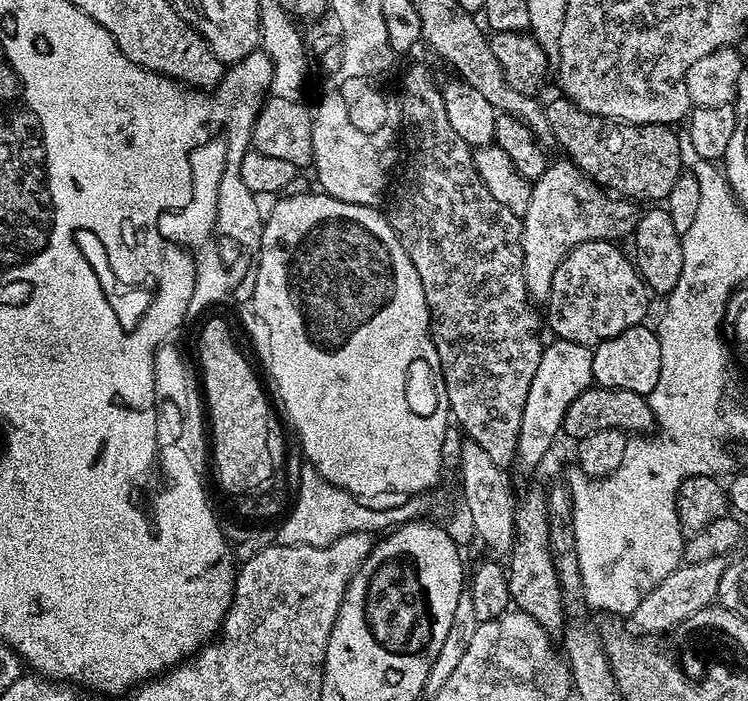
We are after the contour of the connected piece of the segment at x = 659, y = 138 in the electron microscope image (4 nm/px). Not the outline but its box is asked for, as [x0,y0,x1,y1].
[543,98,685,201]

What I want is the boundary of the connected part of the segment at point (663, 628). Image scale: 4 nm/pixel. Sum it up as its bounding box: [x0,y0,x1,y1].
[630,556,729,632]

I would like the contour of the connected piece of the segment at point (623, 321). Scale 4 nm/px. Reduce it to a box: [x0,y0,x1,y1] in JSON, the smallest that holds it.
[546,240,650,346]

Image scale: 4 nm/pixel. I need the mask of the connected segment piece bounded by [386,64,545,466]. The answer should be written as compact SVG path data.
M412 64L400 76L398 84L398 99L400 102L400 126L402 129L402 163L399 165L400 177L395 177L387 197L388 208L386 215L392 223L392 229L398 234L402 246L410 254L410 262L414 262L414 270L418 270L418 278L422 278L422 290L426 290L426 306L428 307L428 331L432 334L432 341L441 359L442 378L445 379L445 394L447 396L448 411L451 419L460 423L467 439L486 450L491 461L501 466L515 465L516 447L518 446L519 426L522 423L523 406L530 391L530 384L537 373L539 359L542 358L545 345L540 342L540 328L542 332L542 316L535 312L533 301L528 295L526 278L524 277L524 263L522 262L522 230L524 225L521 217L515 216L502 202L494 199L494 194L486 190L486 186L478 178L478 170L474 166L474 151L471 144L462 142L462 138L450 126L450 118L446 118L446 104L440 93L441 85L436 84L432 72L424 64Z

